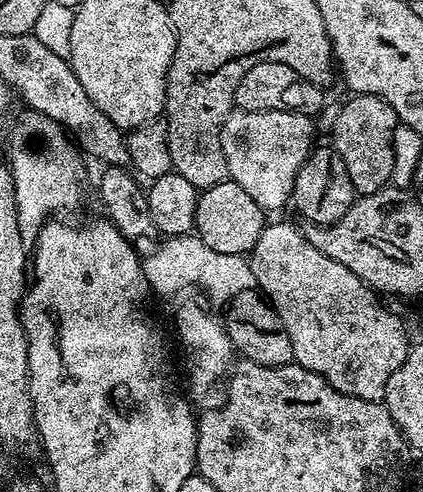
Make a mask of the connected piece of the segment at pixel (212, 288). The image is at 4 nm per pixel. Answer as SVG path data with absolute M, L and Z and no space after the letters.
M192 233L170 237L161 242L153 253L145 252L142 257L144 277L153 294L180 293L187 285L197 285L204 292L203 300L209 306L227 307L234 295L257 288L251 260L245 254L222 255L211 247L206 247L206 243L202 243L202 239Z

